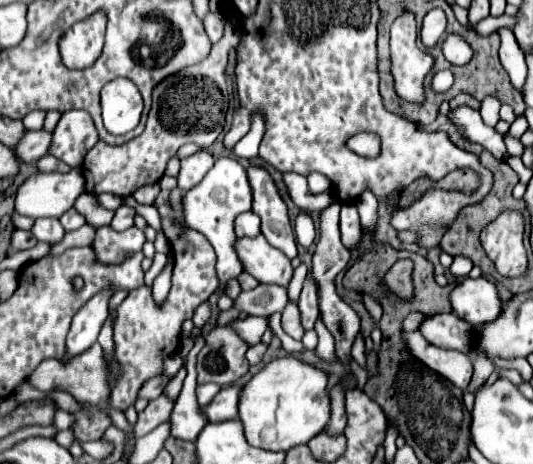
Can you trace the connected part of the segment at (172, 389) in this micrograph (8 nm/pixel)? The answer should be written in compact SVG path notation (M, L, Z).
M182 366L182 368L180 368L180 372L174 376L174 380L170 380L170 384L164 388L164 394L166 394L166 396L170 396L172 400L176 400L178 392L180 392L180 388L182 388L184 378L186 378L186 366Z

